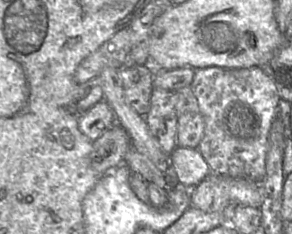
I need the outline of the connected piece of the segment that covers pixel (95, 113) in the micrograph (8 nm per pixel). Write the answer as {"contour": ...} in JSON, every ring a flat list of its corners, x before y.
{"contour":[[100,101,80,115,78,124,79,130,94,141,117,124,117,119,110,105]]}

